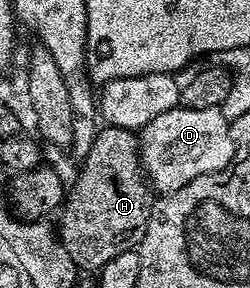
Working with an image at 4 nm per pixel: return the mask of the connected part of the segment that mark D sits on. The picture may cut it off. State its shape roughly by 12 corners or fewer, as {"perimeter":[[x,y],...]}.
{"perimeter":[[178,107],[139,130],[141,167],[174,193],[233,161],[220,108]]}

